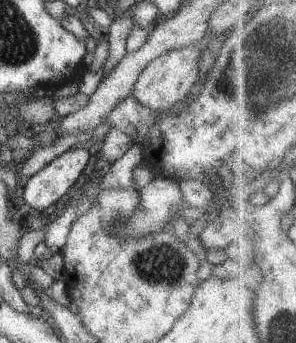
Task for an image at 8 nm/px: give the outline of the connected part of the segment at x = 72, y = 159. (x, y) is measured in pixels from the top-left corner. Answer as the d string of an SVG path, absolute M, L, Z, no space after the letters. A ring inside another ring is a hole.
M78 146L57 156L26 182L22 192L25 204L42 212L58 202L80 178L88 160L90 154L87 149Z

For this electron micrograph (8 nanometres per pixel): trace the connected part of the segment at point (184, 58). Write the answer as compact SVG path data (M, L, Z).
M188 46L180 50L171 50L166 54L155 58L140 73L138 80L134 84L134 98L142 106L148 107L152 112L168 112L176 104L184 102L192 92L192 86L198 80L198 65L200 61L200 50L198 46Z

